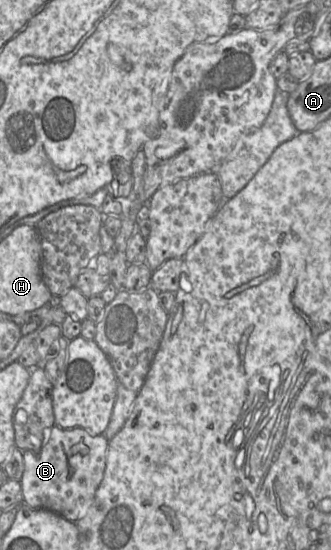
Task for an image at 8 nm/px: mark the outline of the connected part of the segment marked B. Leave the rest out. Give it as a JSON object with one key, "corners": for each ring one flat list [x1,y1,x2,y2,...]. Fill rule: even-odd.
{"corners":[[56,424,48,431,46,441,38,451,22,451,24,457,24,472,20,480,23,492,23,504,32,508,44,508,56,512,71,521,77,521,81,518,94,501,96,491,104,478,106,469,107,453,109,440,103,435,93,435,84,428,63,429]]}

